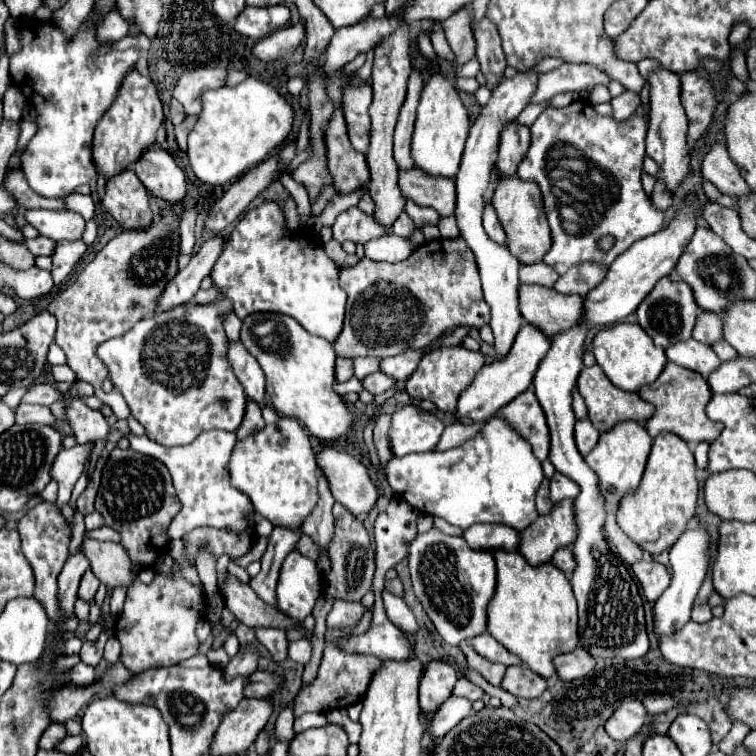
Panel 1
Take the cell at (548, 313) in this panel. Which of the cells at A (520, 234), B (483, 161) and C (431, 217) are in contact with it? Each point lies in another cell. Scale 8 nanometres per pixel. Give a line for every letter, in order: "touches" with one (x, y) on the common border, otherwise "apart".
A: apart
B: touches (518, 305)
C: apart

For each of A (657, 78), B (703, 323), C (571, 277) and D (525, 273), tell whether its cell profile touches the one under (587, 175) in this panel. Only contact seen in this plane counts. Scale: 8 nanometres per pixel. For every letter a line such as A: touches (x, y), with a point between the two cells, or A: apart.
A: touches (646, 132)
B: apart
C: touches (585, 262)
D: touches (551, 267)

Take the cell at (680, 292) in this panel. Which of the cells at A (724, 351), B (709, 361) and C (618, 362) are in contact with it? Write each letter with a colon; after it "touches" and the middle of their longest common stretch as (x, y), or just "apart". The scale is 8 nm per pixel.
A: apart
B: touches (677, 342)
C: touches (650, 336)

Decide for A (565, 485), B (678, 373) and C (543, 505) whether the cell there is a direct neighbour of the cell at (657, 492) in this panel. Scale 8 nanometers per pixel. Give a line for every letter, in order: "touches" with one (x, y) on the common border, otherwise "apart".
A: apart
B: touches (676, 436)
C: apart

